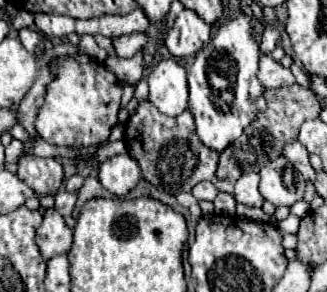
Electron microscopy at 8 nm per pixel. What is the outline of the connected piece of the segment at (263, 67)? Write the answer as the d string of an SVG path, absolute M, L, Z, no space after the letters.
M262 55L260 57L260 69L258 69L258 81L262 83L264 89L276 89L276 87L292 85L294 75L290 73L290 69L284 69L272 57Z

